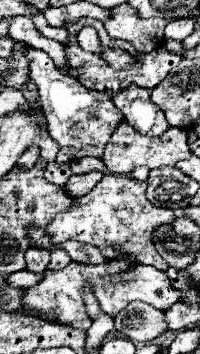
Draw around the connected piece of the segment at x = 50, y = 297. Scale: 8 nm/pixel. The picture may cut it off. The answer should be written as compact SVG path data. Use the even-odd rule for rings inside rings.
M125 259L119 261L107 261L103 265L77 265L77 263L69 263L65 269L61 271L47 271L45 279L41 283L37 283L33 289L27 289L23 295L23 303L29 305L31 309L37 311L49 311L49 309L57 309L59 313L59 321L65 325L73 325L81 331L87 331L91 327L91 317L85 309L85 301L83 301L83 289L89 287L101 307L101 311L109 317L115 317L123 307L127 307L131 301L143 301L149 305L155 305L161 311L167 311L171 305L183 301L183 293L173 289L167 273L149 267L149 265L141 265L141 263L129 263Z

